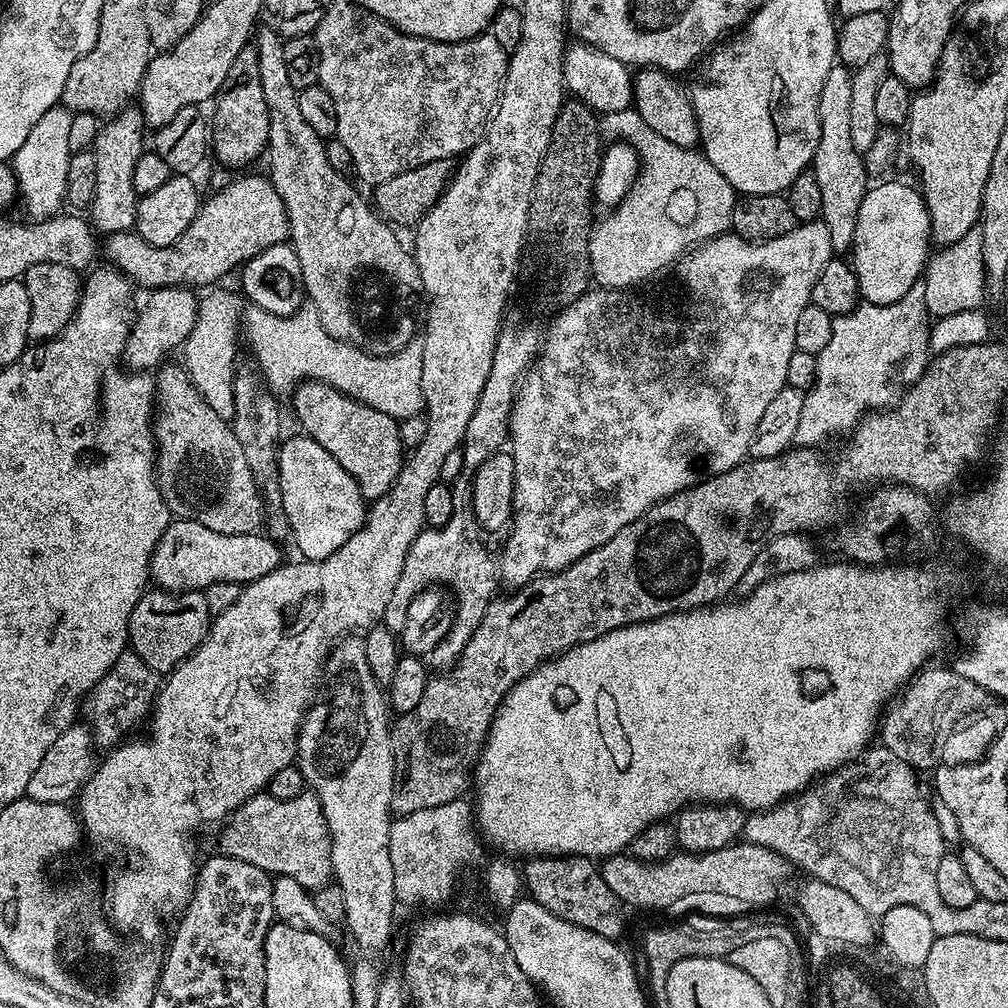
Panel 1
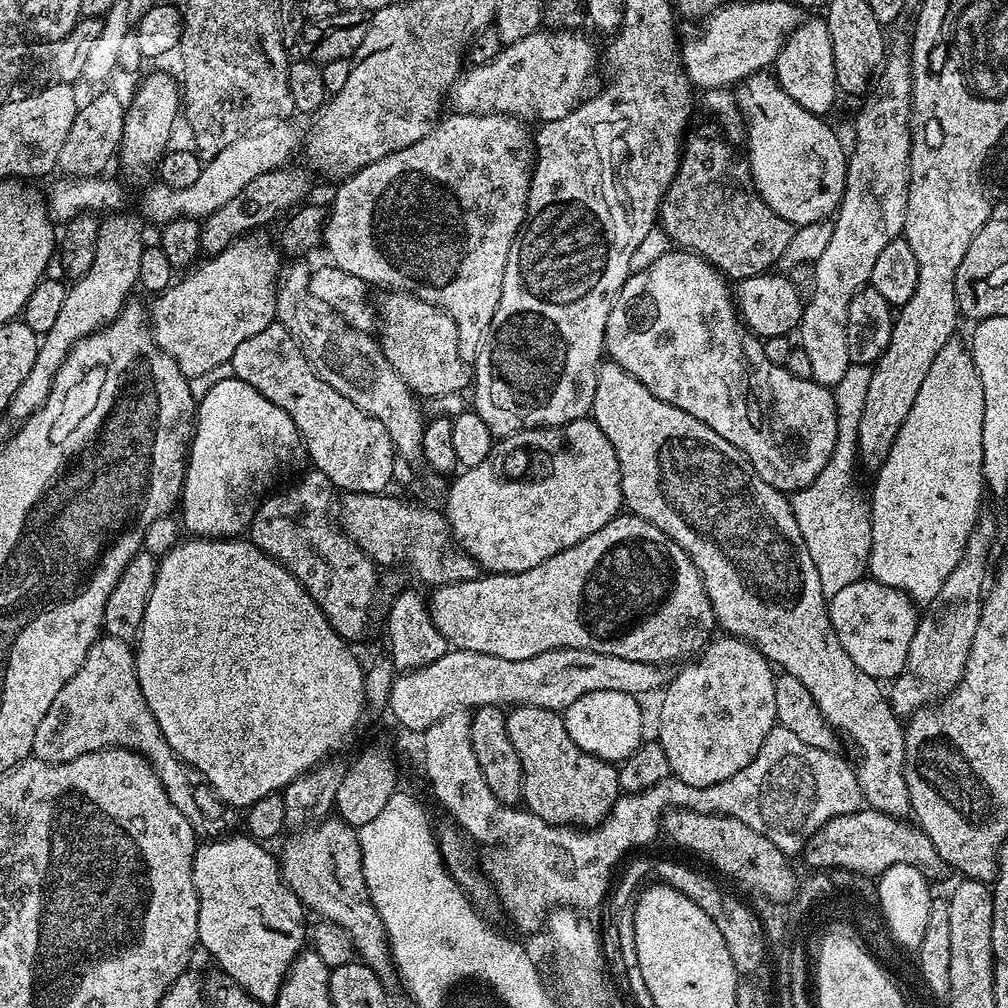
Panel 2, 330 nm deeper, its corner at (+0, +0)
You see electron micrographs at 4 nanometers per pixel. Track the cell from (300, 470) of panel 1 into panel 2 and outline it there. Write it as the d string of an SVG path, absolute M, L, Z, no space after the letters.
M235 378L218 382L216 386L211 387L211 389L207 391L206 396L199 400L196 406L194 431L188 446L188 458L184 470L184 486L178 501L178 512L184 515L184 520L182 519L183 527L187 529L187 531L189 528L189 530L192 531L189 533L196 538L236 538L241 534L247 533L248 527L252 524L256 508L259 506L262 497L273 487L273 485L271 486L272 479L275 478L276 471L279 470L280 464L290 463L296 455L301 455L301 452L302 441L300 439L300 432L284 410L278 406L274 406L274 402L262 398L262 394L258 394L258 390L254 390L254 386L250 386L246 382L242 382Z

